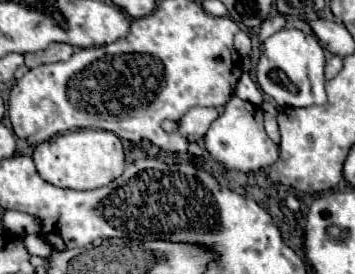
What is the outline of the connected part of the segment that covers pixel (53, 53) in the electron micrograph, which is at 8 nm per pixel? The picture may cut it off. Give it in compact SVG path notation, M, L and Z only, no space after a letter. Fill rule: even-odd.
M50 44L46 50L38 52L38 54L26 54L26 66L34 68L38 64L54 64L54 62L62 62L62 60L70 60L70 56L74 54L72 46L68 44Z

